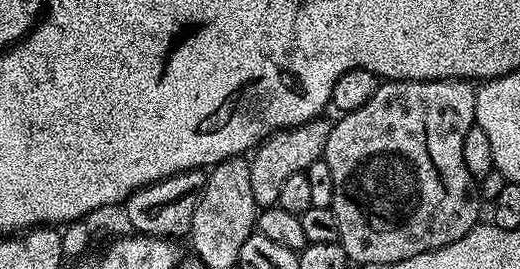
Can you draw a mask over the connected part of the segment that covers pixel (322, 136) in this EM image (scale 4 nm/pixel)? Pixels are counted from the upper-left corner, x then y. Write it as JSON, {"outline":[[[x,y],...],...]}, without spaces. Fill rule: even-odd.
{"outline":[[[319,117],[299,127],[289,127],[286,131],[269,135],[254,148],[249,156],[250,176],[252,177],[252,197],[256,197],[259,208],[275,206],[284,181],[288,181],[288,177],[292,177],[292,173],[297,171],[305,173],[317,159],[325,156],[331,126],[331,120]]]}

